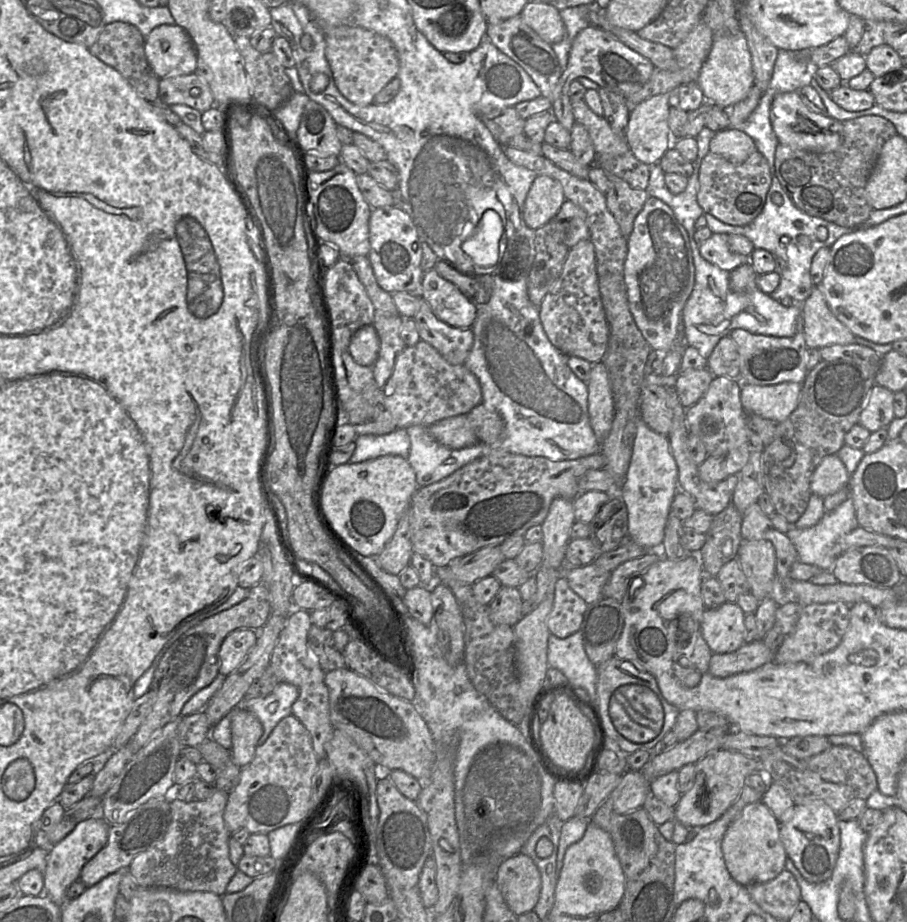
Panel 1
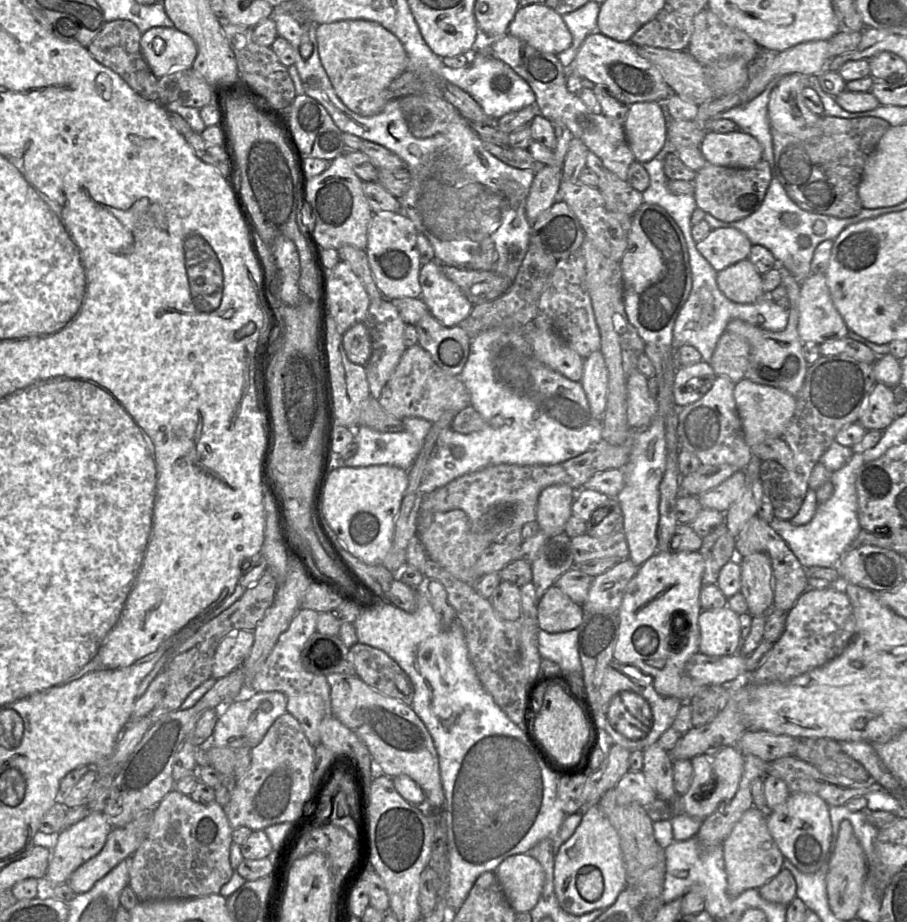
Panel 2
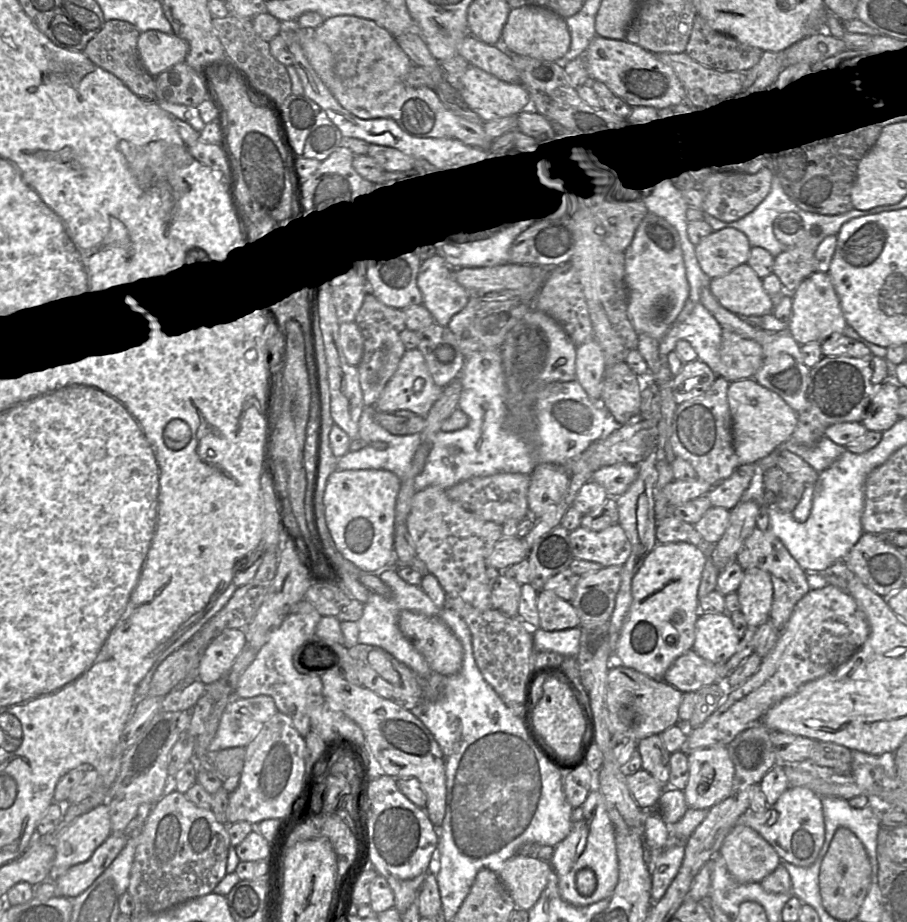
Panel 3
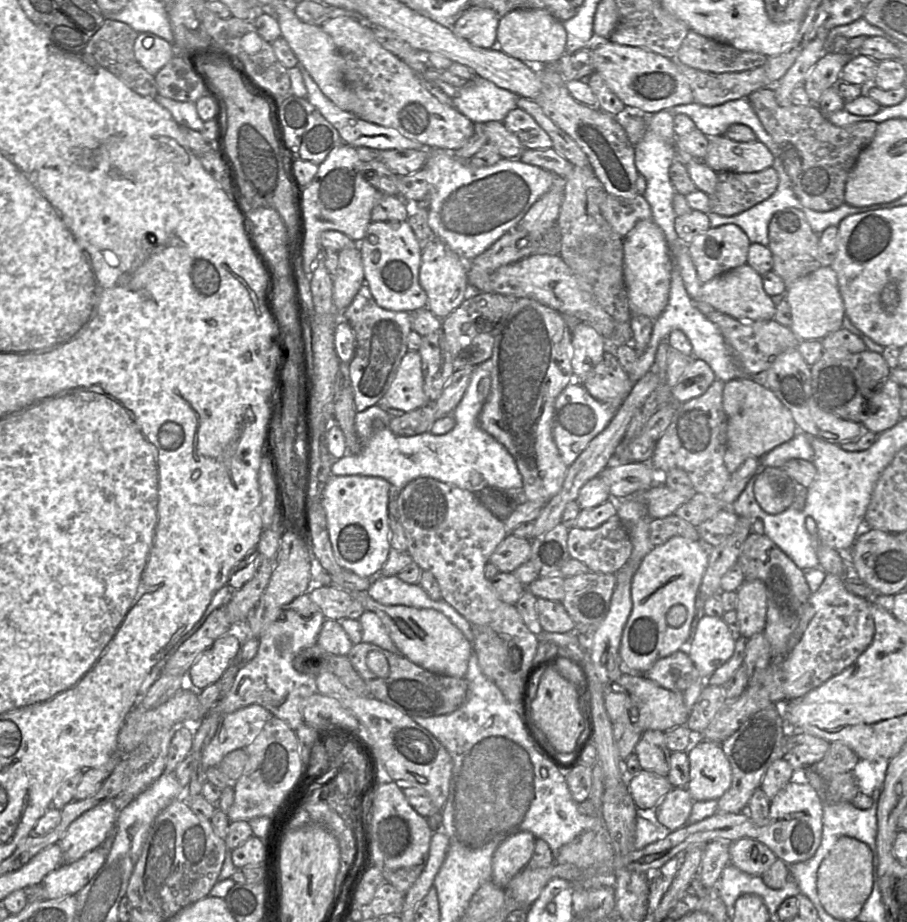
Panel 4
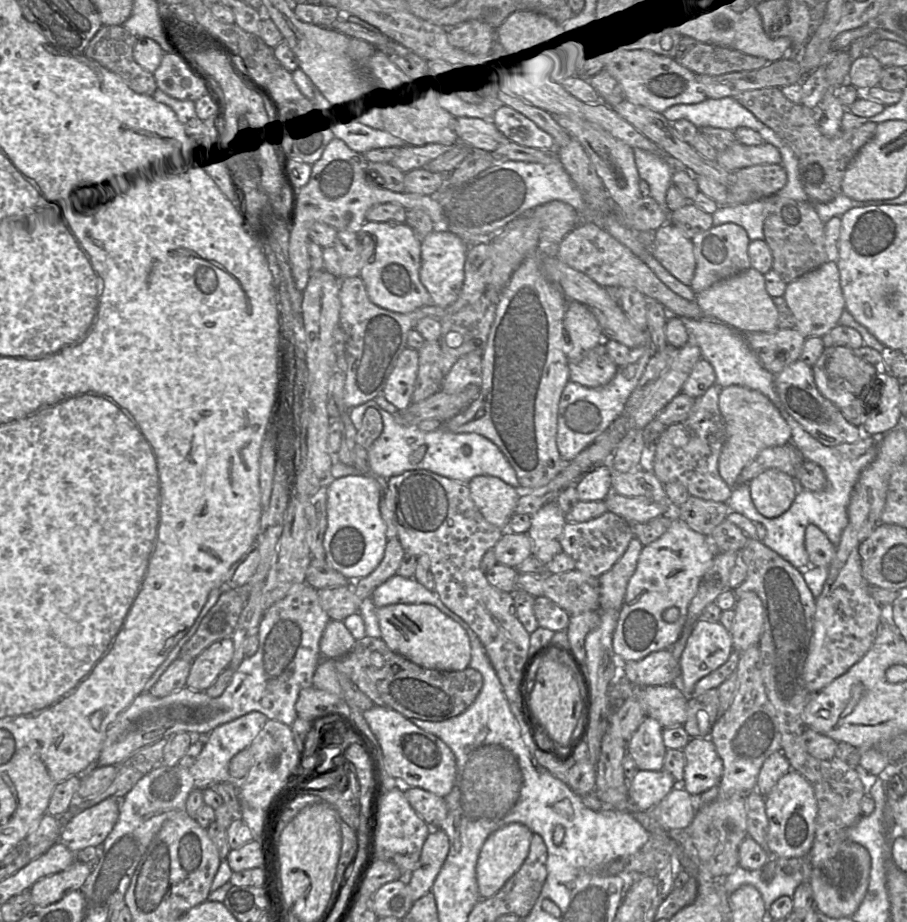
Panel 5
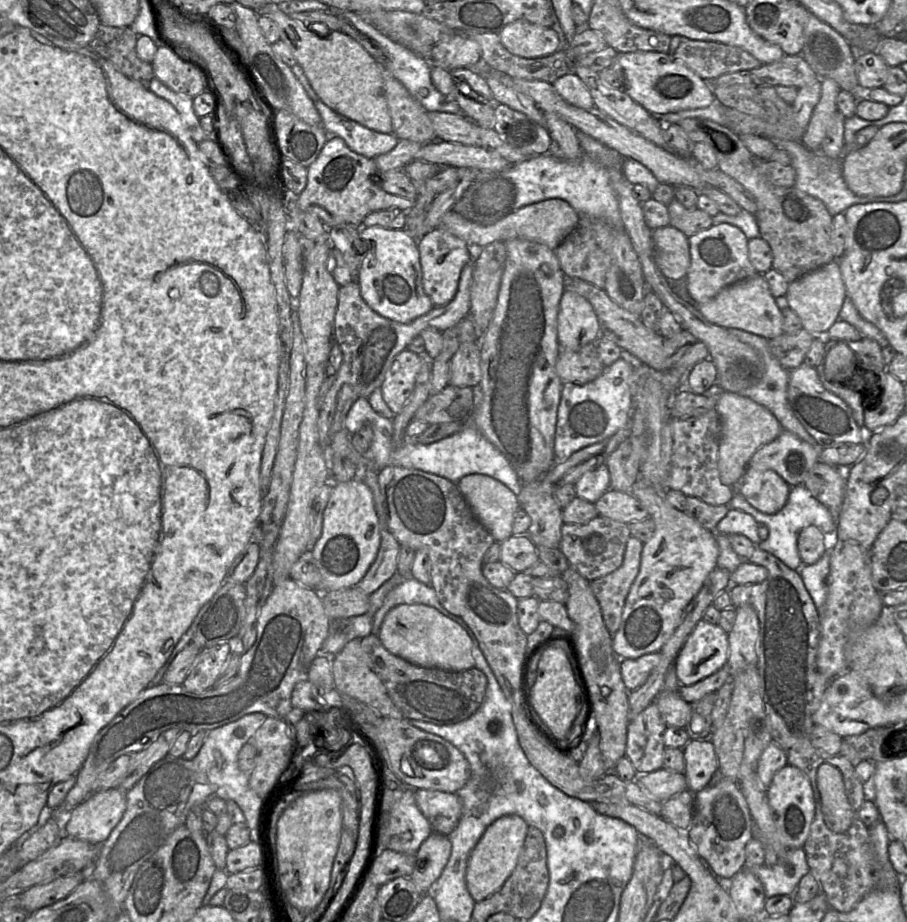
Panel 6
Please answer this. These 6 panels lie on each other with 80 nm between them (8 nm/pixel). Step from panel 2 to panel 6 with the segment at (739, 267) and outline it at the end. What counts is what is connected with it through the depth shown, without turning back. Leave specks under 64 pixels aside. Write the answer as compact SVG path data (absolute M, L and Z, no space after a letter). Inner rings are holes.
M760 273L723 288L713 299L697 307L709 322L725 329L744 330L768 340L784 333L781 310Z

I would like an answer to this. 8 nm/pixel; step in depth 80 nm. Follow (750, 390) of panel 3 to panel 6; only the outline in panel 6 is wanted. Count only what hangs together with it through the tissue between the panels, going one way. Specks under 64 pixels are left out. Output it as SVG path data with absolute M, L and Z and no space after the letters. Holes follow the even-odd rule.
M722 391L716 410L721 421L718 451L720 478L724 484L734 487L757 450L775 440L784 428L769 409L739 392Z

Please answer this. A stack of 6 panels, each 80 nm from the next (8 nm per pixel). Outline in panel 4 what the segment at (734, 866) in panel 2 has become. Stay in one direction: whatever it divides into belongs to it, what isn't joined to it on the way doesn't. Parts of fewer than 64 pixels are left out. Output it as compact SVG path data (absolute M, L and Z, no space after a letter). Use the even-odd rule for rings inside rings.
M743 837L729 847L730 864L751 875L762 876L778 859L774 852L762 842Z

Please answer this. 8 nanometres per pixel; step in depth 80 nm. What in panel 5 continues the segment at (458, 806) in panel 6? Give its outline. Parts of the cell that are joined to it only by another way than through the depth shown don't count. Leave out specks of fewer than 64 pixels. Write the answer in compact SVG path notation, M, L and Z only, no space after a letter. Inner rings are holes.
M410 787L404 792L411 807L430 827L441 827L447 817L447 805L440 797L420 787Z

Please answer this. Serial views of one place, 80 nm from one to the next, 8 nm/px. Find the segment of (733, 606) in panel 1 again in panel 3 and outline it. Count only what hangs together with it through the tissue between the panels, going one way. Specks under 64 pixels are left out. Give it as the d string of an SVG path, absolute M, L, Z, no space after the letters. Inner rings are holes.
M703 613L698 617L692 650L714 663L725 664L736 652L739 643L728 613Z

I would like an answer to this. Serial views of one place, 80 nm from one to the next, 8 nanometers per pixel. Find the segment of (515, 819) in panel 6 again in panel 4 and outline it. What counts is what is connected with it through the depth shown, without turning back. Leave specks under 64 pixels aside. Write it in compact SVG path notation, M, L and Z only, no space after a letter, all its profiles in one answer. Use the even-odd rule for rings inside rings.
M519 832L504 840L492 858L491 881L504 889L510 880L529 863L536 837L530 832Z

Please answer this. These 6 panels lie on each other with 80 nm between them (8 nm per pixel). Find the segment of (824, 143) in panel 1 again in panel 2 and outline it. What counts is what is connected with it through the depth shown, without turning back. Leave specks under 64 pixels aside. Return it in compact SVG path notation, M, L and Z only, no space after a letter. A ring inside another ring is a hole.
M784 75L772 90L768 103L768 119L773 129L800 139L822 133L820 116L803 102L802 91L808 87L808 75Z

